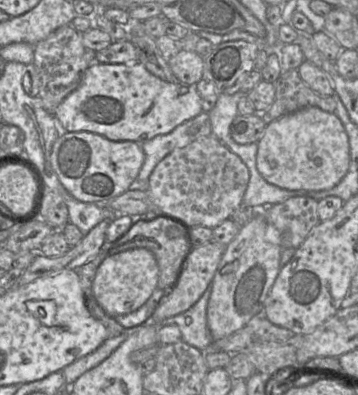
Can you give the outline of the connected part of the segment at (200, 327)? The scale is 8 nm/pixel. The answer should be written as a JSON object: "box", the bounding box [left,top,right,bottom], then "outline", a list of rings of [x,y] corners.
{"box":[161,282,212,351],"outline":[[[212,282],[201,298],[187,311],[162,321],[161,326],[177,325],[181,340],[200,351],[208,351],[212,339],[207,325],[207,304],[212,291]]]}

